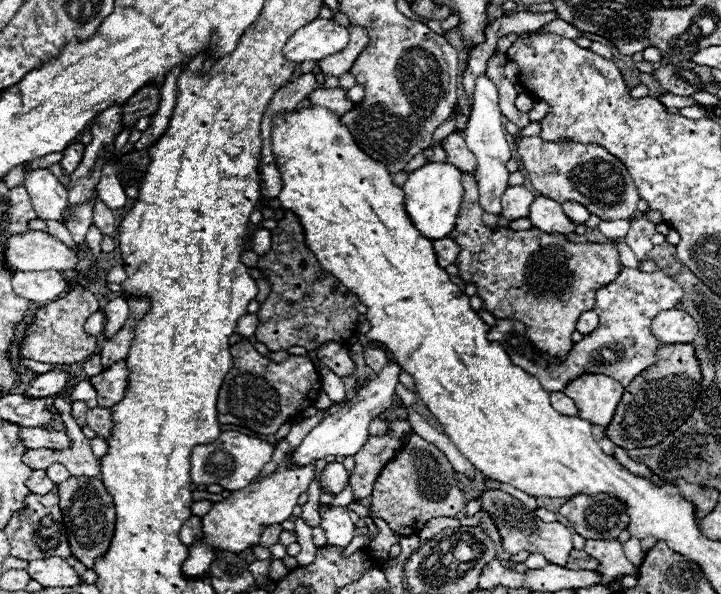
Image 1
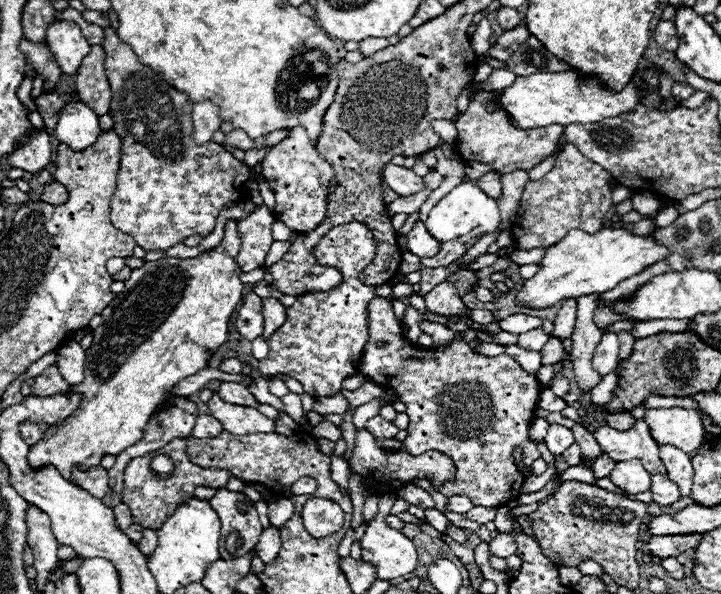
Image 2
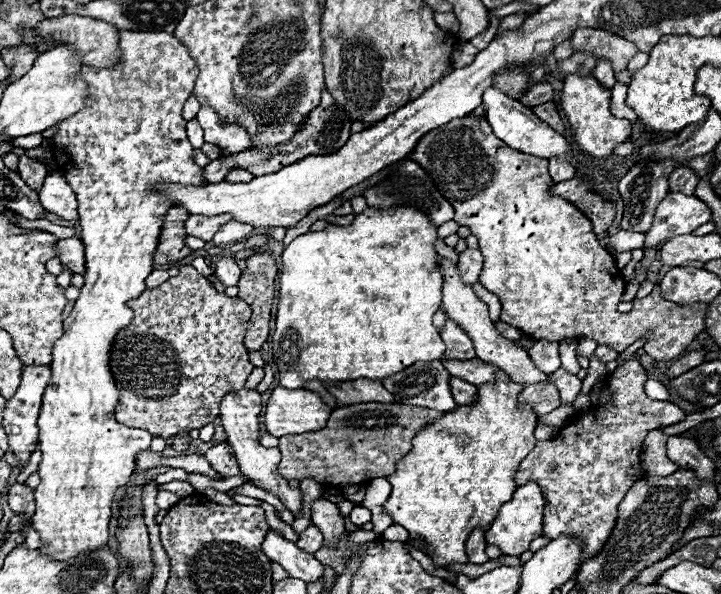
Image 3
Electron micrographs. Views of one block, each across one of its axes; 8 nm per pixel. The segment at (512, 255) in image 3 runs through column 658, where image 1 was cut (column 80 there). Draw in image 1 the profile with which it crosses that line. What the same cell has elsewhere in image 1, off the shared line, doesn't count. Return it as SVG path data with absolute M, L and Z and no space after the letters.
M66 294L64 298L51 302L40 308L40 314L36 314L38 324L32 324L26 330L26 340L22 344L22 354L36 362L50 362L50 364L74 364L80 360L86 360L94 354L98 348L96 338L86 334L84 322L88 316L100 310L100 304L94 294Z

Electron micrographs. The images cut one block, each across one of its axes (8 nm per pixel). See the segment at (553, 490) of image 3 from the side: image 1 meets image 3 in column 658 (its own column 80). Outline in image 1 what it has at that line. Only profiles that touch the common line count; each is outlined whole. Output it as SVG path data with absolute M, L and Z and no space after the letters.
M72 402L72 416L80 428L86 426L86 412L88 412L86 402Z

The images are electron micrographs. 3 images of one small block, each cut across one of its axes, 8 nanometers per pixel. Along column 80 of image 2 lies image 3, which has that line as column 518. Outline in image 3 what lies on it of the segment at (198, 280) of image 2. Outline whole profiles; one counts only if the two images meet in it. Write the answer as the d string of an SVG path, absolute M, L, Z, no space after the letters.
M502 370L496 372L496 380L490 384L476 386L476 402L468 406L456 406L452 412L446 412L442 418L426 424L412 440L410 452L396 464L396 472L388 476L392 484L392 494L386 500L384 508L392 514L394 524L400 524L408 530L410 536L424 538L430 548L430 558L436 566L446 566L452 562L466 564L464 542L472 528L488 526L498 508L512 500L516 490L514 474L518 472L520 462L532 452L536 438L536 414L530 404L520 404L518 394L524 390L524 384L516 384Z

